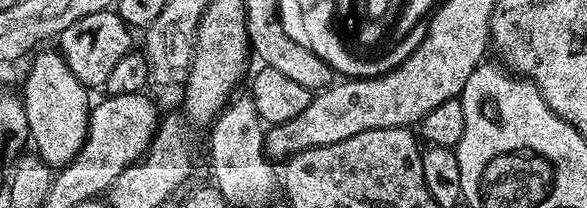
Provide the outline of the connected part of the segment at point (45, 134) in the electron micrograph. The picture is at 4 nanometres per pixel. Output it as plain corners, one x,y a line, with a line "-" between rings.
61,52
33,54
34,62
26,73
26,86
20,89
22,105
26,109
26,118
30,128
29,140
32,142
33,150
39,157
44,159
52,167
61,167
70,164
85,143
88,135
88,123
90,122
90,111
92,100
86,94
87,86
82,82
70,68
66,66
66,60
62,58

